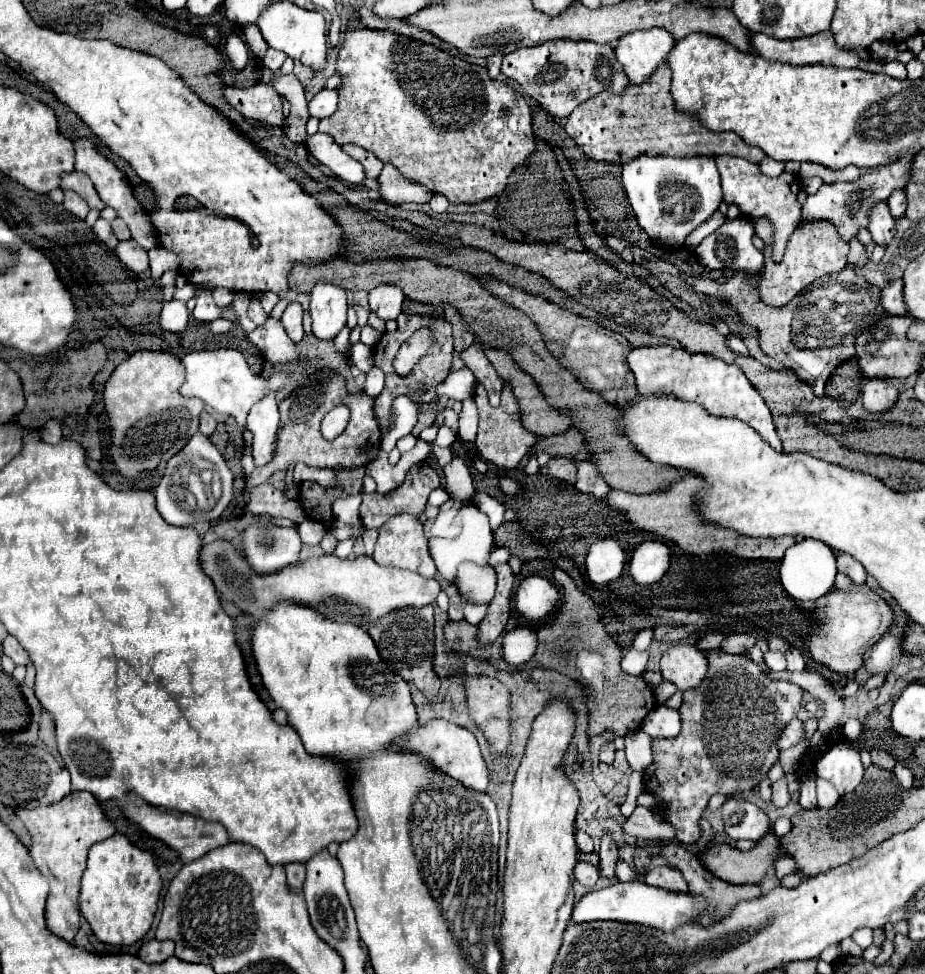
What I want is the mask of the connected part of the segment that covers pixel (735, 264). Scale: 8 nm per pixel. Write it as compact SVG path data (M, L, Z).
M739 215L735 219L727 219L715 233L705 237L697 245L695 253L707 269L733 269L733 271L743 269L747 273L759 273L763 269L763 253L759 253L757 247L753 245L753 237L755 237L753 221L745 215Z

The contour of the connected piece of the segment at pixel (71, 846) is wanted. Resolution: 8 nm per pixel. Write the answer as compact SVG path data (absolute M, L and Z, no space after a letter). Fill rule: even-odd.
M75 791L69 793L63 801L49 805L49 807L39 807L31 811L17 811L21 817L23 825L31 833L31 845L29 853L39 867L39 871L49 879L51 891L45 907L45 917L47 917L47 927L63 937L65 941L73 941L77 929L79 929L79 891L81 891L81 877L85 871L85 861L87 861L87 851L93 843L99 843L115 833L113 825L105 817L99 801L89 793L89 791Z

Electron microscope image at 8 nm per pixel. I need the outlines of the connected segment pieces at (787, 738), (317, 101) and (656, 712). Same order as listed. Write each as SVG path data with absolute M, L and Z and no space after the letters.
M793 719L787 729L783 729L781 739L779 739L779 749L791 749L793 745L801 743L805 739L805 729L803 729L803 721Z
M323 89L319 91L309 103L307 103L309 115L317 119L329 117L337 109L337 91L335 89Z
M657 705L655 709L651 709L651 713L647 713L647 717L641 723L641 729L653 739L673 739L681 735L683 721L677 709Z

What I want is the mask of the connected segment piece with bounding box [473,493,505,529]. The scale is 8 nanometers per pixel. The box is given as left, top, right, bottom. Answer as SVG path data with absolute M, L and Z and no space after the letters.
M477 493L477 495L473 497L473 503L475 503L483 513L487 513L493 529L497 529L497 527L503 523L505 507L503 507L503 503L501 503L499 499L495 499L495 497L487 495L487 493Z

